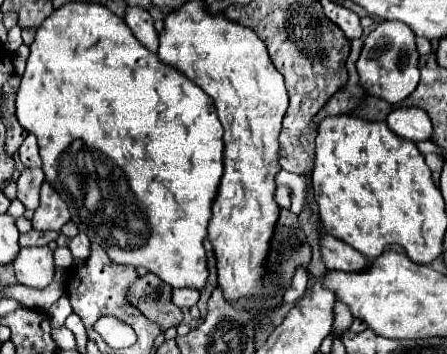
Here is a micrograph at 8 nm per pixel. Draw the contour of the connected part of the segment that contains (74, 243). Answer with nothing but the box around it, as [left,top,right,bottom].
[69,233,91,259]

